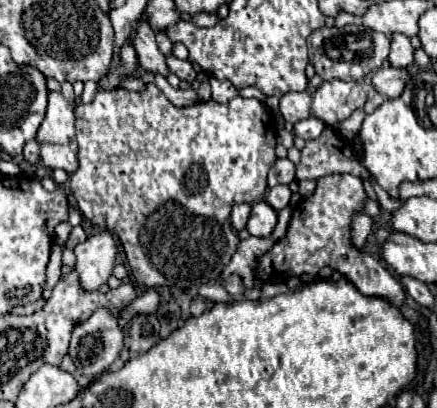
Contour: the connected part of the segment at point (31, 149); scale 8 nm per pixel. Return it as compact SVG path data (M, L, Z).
M31 139L29 143L25 143L25 149L23 149L23 157L27 163L35 163L39 159L39 143L35 139Z

